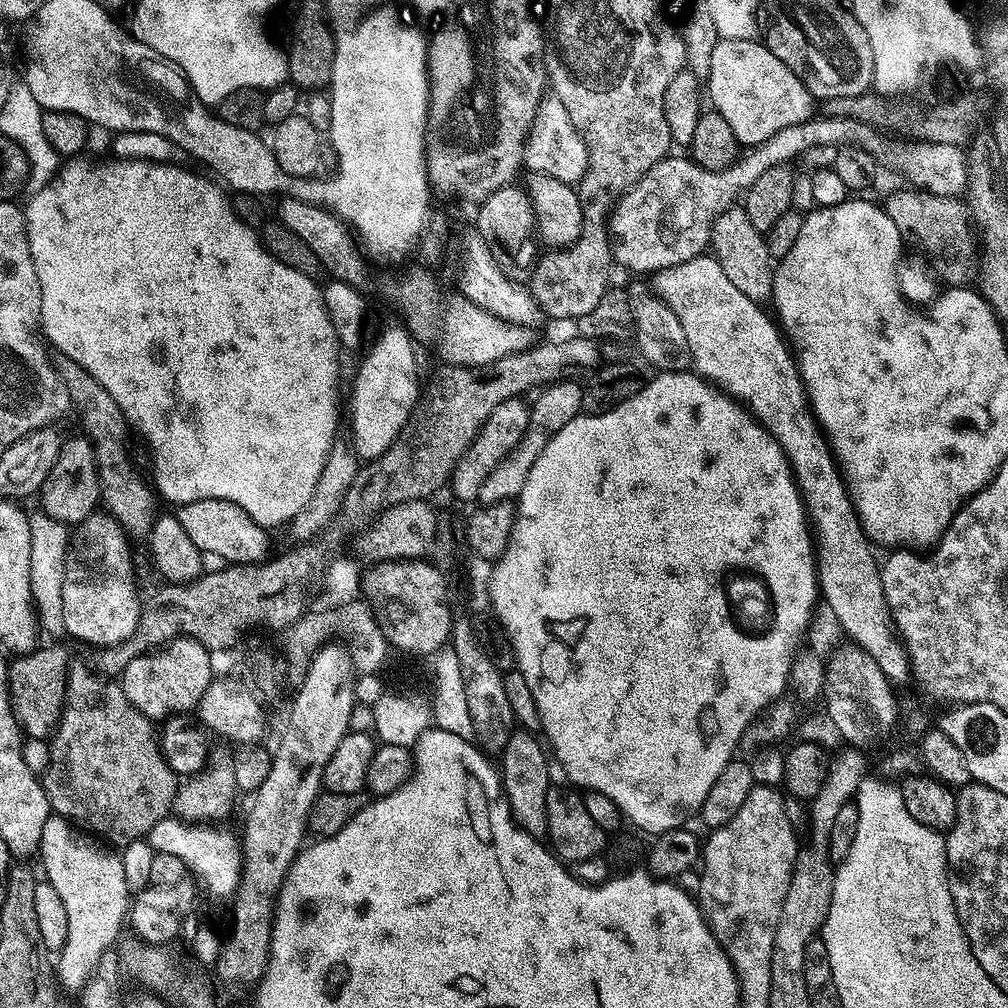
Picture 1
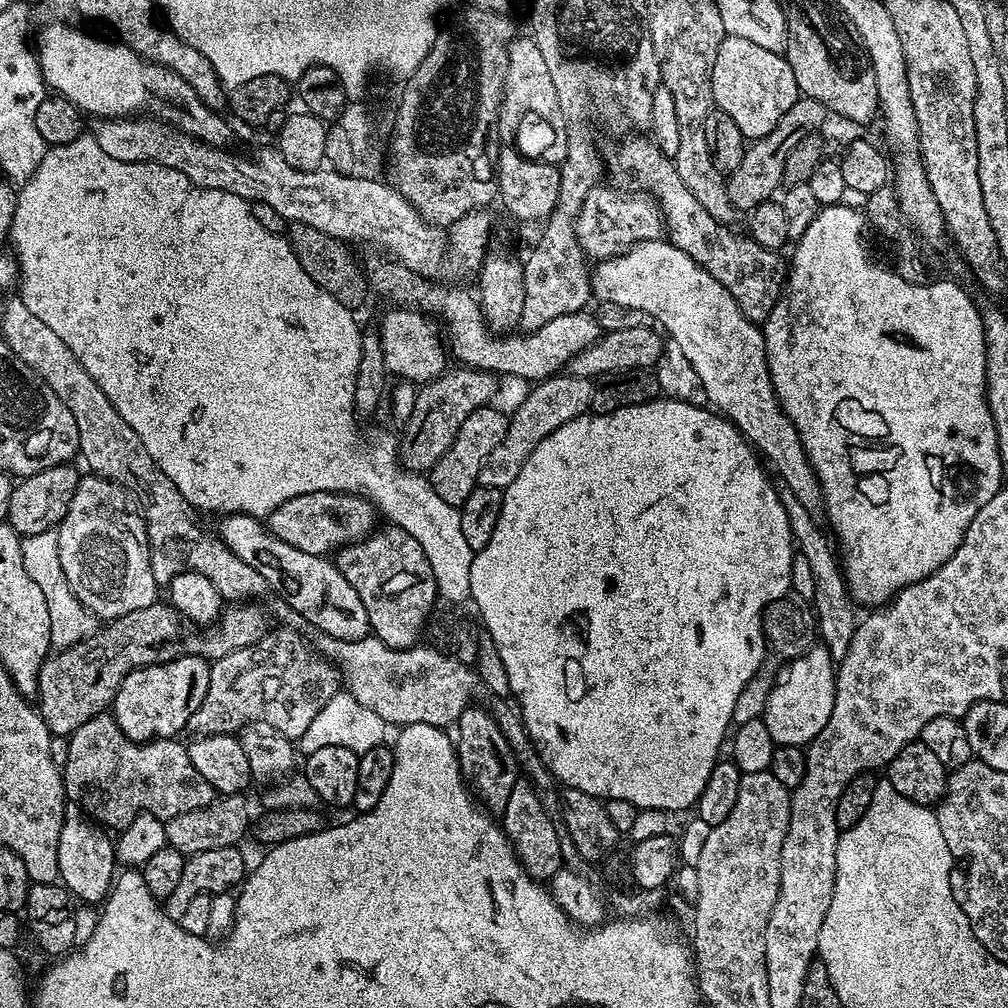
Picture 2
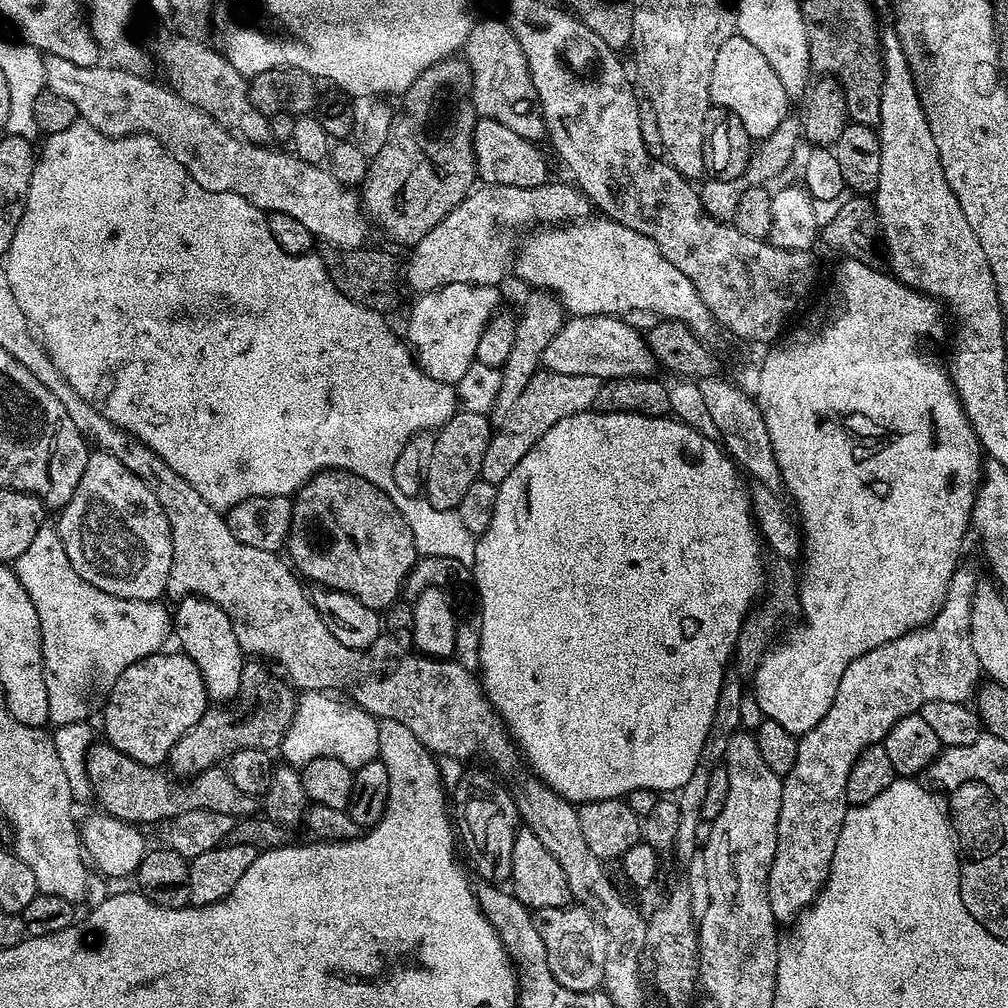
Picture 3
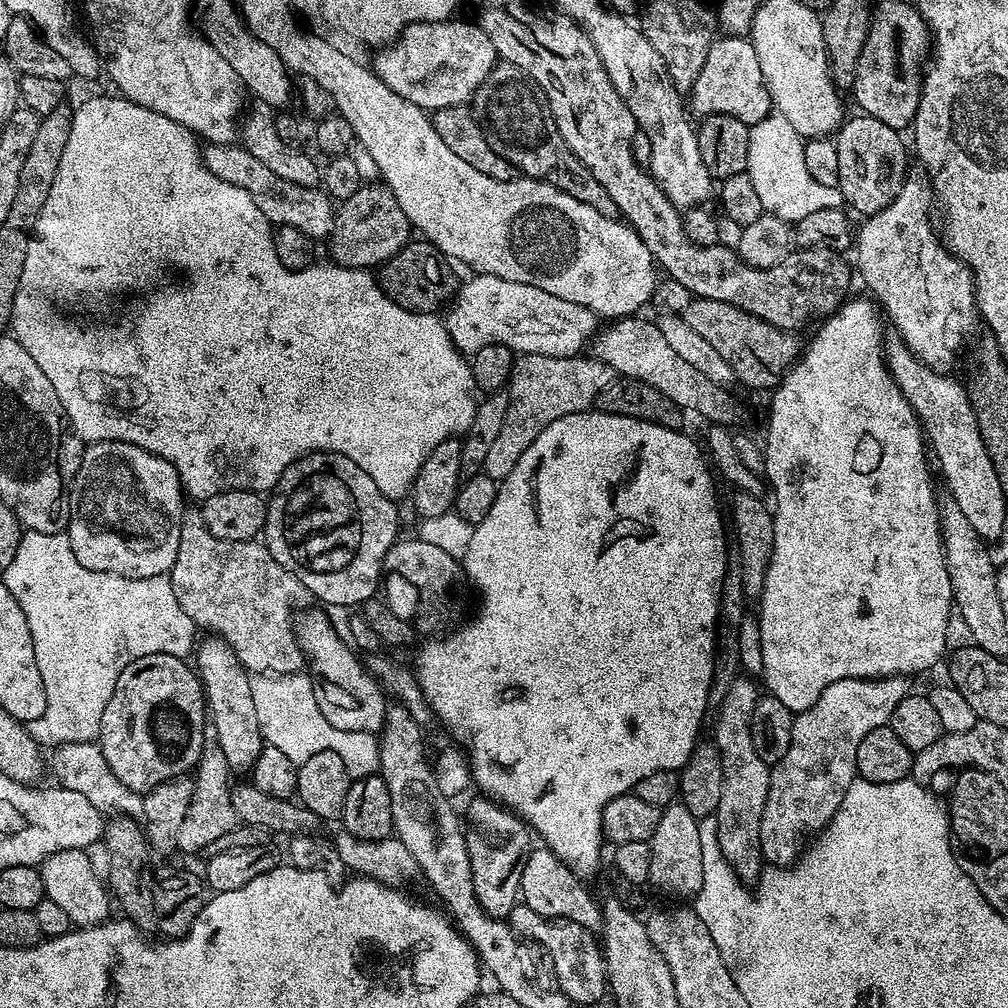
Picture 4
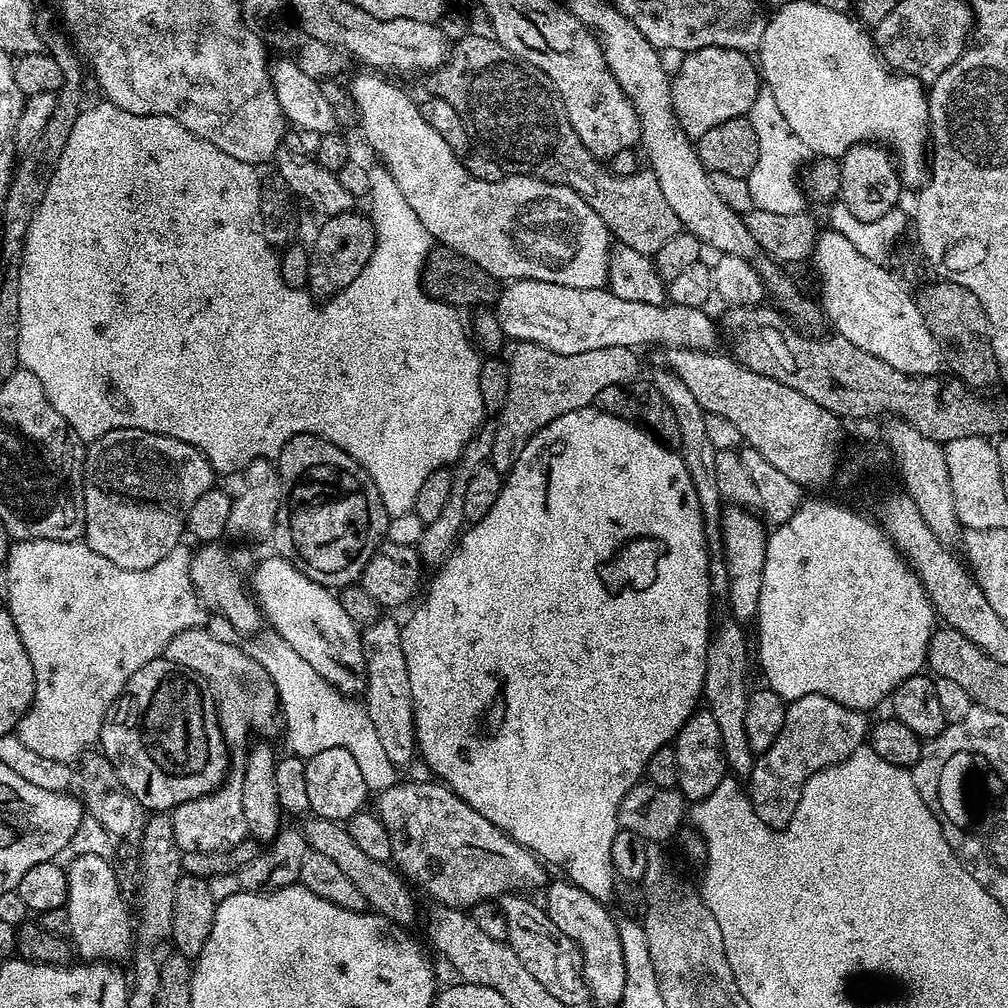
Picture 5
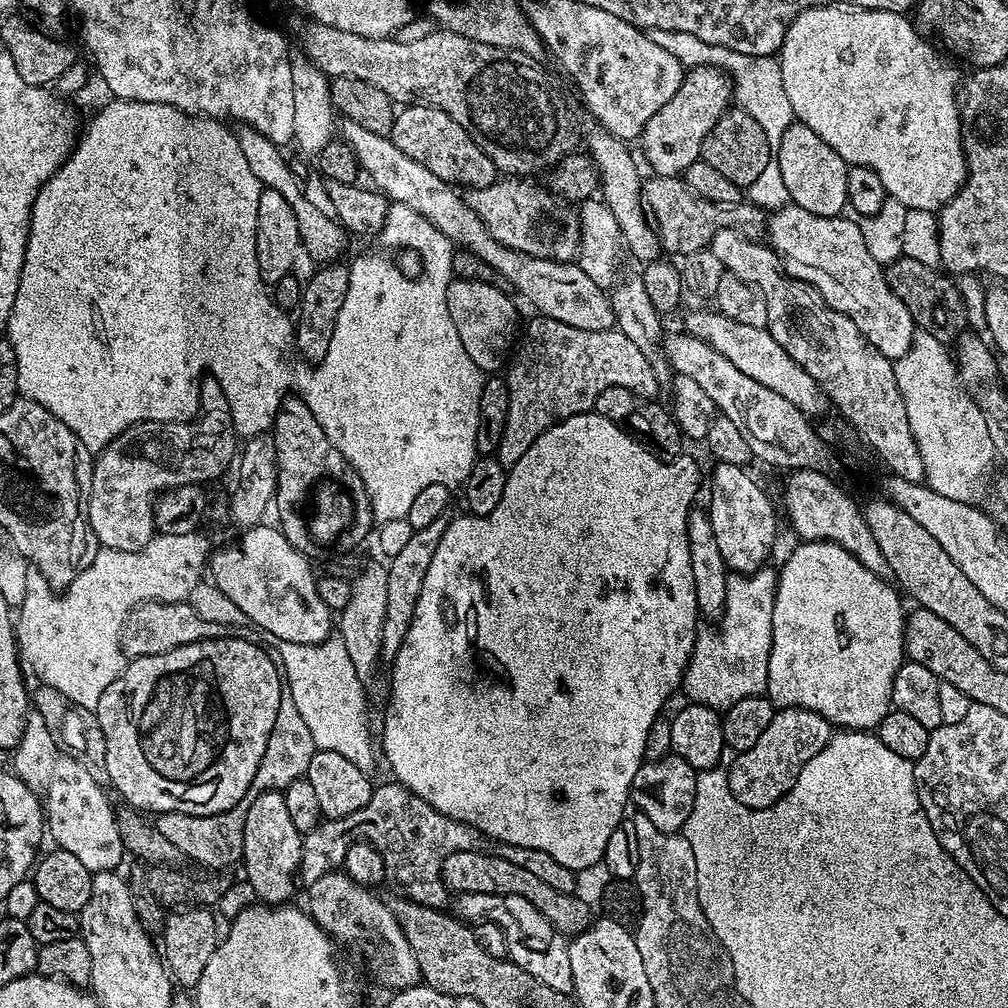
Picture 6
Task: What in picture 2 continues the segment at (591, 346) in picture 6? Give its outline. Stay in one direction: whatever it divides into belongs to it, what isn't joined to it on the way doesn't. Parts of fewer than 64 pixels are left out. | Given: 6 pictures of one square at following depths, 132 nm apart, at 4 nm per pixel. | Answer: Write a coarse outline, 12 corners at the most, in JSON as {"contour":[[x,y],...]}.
{"contour":[[549,376],[516,409],[478,470],[505,489],[526,458],[592,407],[593,381]]}

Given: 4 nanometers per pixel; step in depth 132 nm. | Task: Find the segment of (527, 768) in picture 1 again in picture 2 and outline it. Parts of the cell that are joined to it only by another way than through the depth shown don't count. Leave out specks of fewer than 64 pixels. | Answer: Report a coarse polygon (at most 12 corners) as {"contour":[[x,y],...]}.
{"contour":[[517,779],[502,827],[530,876],[564,864],[562,832],[540,792]]}

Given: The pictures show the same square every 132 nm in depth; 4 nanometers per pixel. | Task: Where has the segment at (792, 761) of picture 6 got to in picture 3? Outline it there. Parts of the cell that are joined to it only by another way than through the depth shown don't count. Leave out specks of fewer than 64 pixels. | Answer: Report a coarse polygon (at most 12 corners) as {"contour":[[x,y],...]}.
{"contour":[[978,577],[932,621],[854,658],[782,777],[777,921],[816,901],[858,754],[926,702],[962,704]]}

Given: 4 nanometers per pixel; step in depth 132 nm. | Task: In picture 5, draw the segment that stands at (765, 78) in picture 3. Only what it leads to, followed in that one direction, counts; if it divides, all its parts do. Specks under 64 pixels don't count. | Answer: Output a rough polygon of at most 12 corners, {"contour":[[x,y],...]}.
{"contour":[[694,50],[671,77],[680,128],[698,138],[747,117],[762,90],[747,52]]}

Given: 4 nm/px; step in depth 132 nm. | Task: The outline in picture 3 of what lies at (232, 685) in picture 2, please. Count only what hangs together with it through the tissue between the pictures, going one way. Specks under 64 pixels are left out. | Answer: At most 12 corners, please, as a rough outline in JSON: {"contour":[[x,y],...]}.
{"contour":[[249,659],[235,698],[209,706],[174,742],[176,778],[238,750],[279,749],[292,685]]}

